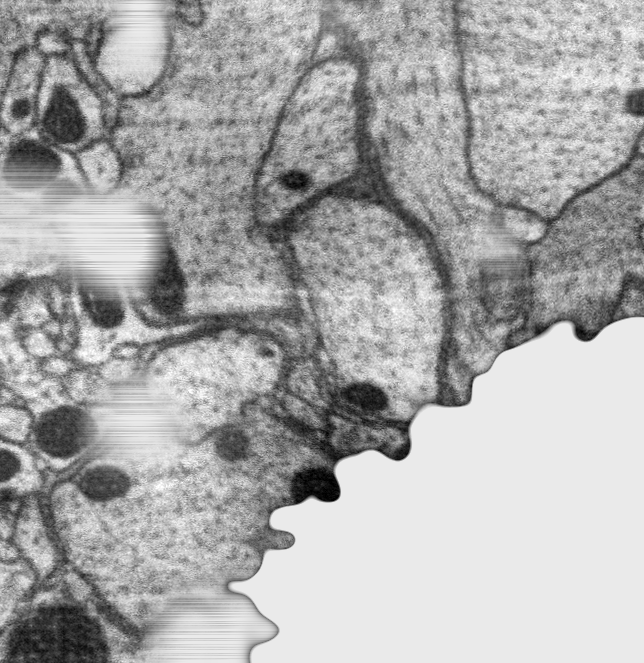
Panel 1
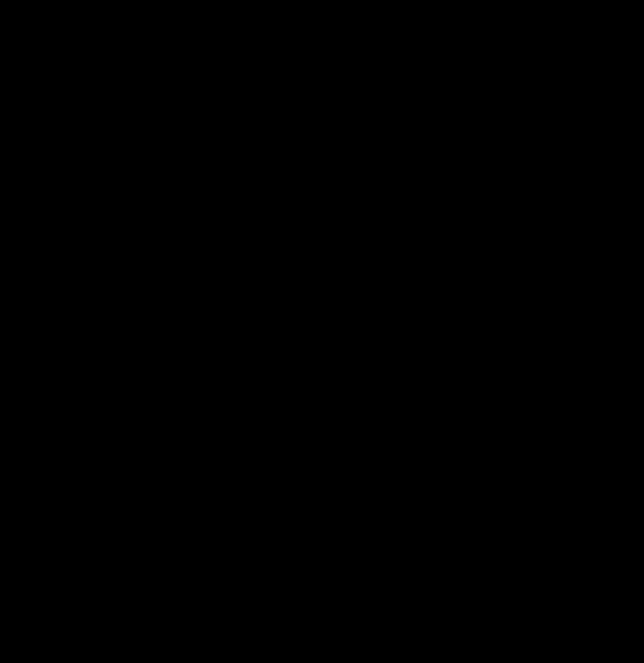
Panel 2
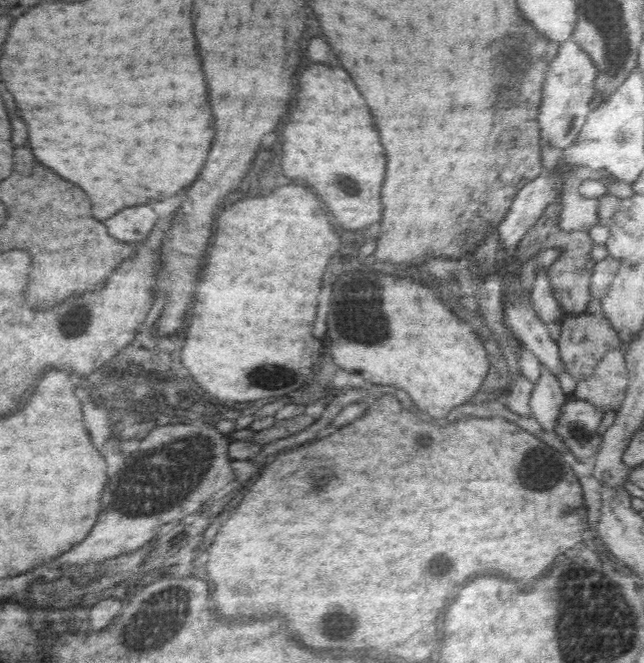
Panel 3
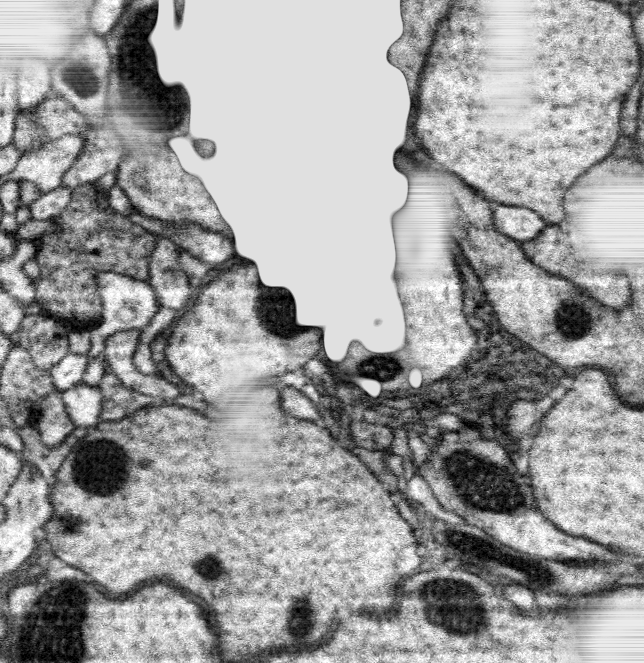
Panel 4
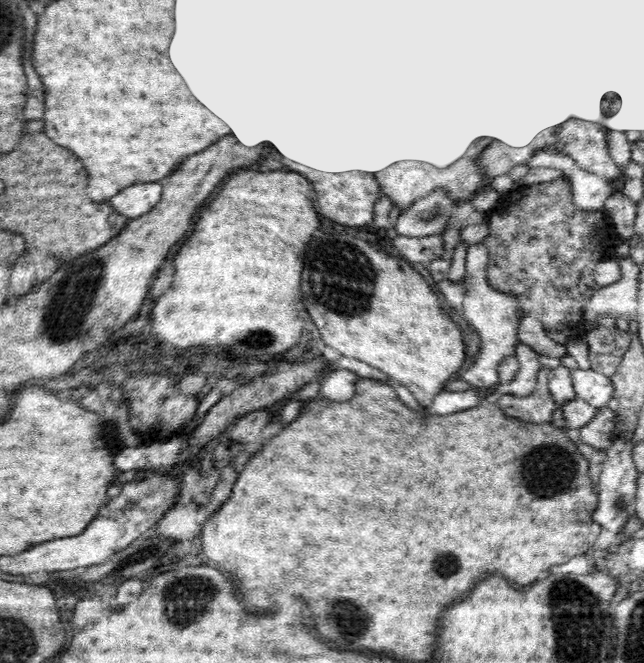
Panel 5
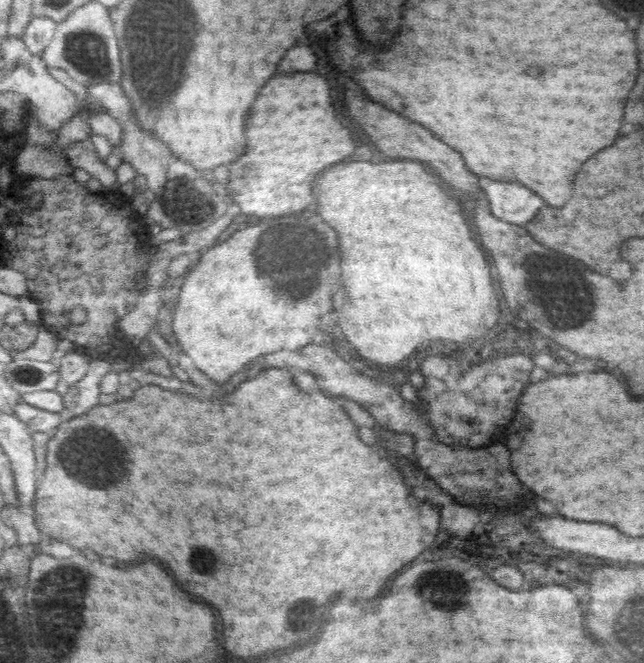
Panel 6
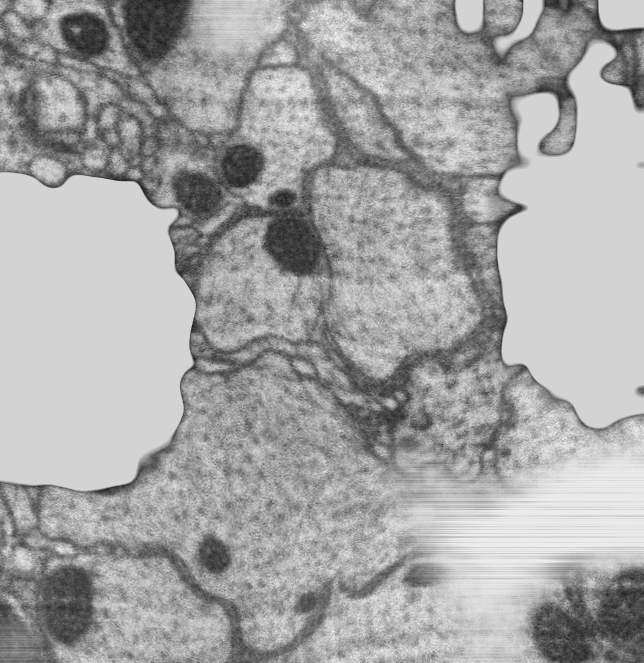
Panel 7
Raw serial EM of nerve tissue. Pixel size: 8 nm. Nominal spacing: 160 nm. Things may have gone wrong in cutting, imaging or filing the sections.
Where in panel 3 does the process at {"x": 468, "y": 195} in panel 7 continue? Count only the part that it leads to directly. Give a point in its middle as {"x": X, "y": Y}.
{"x": 133, "y": 223}

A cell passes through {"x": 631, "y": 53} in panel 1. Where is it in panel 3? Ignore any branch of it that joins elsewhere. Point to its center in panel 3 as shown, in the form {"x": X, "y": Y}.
{"x": 133, "y": 126}

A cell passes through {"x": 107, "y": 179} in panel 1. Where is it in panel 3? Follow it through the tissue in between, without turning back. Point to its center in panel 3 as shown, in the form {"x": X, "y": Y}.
{"x": 568, "y": 83}

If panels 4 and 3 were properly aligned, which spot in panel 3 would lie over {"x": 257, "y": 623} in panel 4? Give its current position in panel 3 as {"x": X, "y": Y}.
{"x": 390, "y": 614}

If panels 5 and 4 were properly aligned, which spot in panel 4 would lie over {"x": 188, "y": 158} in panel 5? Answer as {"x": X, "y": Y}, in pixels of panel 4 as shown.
{"x": 460, "y": 170}

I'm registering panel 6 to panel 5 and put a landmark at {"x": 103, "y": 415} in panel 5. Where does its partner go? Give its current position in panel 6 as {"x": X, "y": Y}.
{"x": 532, "y": 402}

